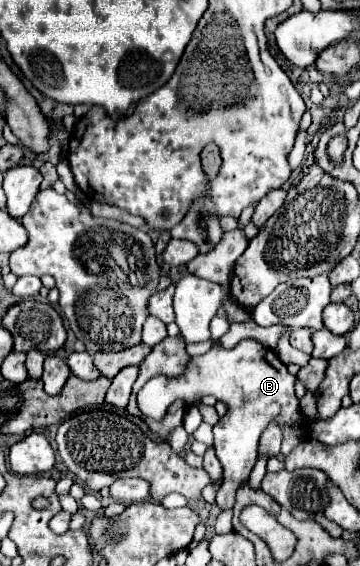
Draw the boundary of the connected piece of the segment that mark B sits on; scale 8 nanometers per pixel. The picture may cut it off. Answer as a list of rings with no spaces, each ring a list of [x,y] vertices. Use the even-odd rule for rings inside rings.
[[[243,339],[233,349],[225,349],[219,341],[213,341],[205,355],[189,359],[189,369],[179,377],[159,375],[147,381],[137,395],[137,403],[141,413],[151,419],[161,419],[177,399],[189,405],[205,395],[213,395],[229,405],[229,411],[213,426],[213,449],[223,465],[223,483],[217,491],[217,507],[231,509],[237,493],[233,487],[239,487],[251,473],[258,459],[259,438],[271,419],[279,419],[283,423],[283,455],[301,443],[301,437],[307,437],[307,431],[303,431],[301,425],[301,409],[293,385],[295,375],[287,371],[281,359],[271,359],[269,363],[269,349],[261,343]]]

